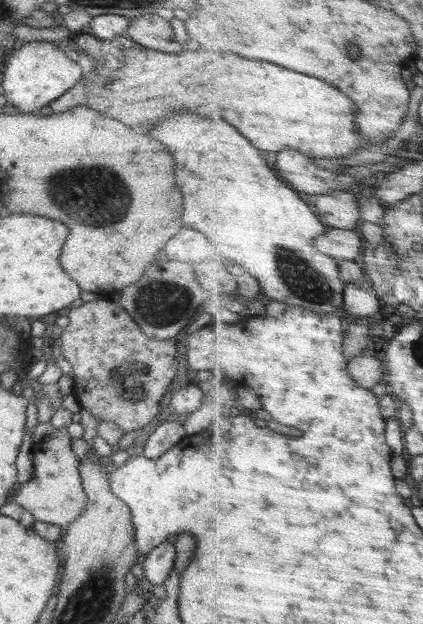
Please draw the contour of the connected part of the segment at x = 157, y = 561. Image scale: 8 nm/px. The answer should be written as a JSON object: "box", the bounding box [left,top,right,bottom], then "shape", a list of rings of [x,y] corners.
{"box":[139,541,174,586],"shape":[[[164,541],[146,553],[139,561],[144,566],[146,579],[153,586],[161,586],[166,582],[168,573],[174,565],[174,545]]]}

